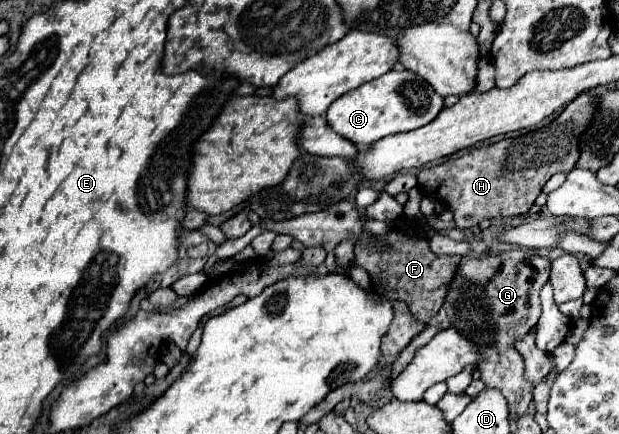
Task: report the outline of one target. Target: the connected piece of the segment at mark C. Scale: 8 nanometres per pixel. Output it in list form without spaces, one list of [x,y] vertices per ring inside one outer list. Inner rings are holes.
[[[388,71],[386,75],[338,97],[326,111],[326,121],[336,133],[354,145],[368,147],[386,135],[424,127],[440,113],[442,107],[444,99],[422,77],[412,71]]]

